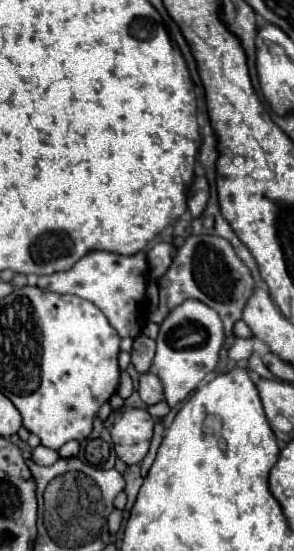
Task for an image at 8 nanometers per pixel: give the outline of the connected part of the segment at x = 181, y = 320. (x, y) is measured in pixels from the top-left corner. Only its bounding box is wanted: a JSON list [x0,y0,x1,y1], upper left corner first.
[150,299,224,407]

